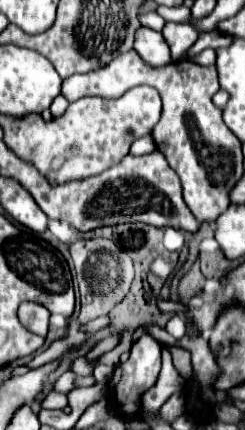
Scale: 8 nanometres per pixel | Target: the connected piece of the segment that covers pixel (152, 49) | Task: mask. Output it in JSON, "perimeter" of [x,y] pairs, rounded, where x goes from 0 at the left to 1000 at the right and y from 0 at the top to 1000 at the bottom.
{"perimeter":[[[571,63],[555,72],[555,91],[547,91],[547,114],[571,123],[580,137],[596,137],[612,151],[661,156],[694,147],[694,114],[661,86],[661,77],[604,67],[604,63]]]}

